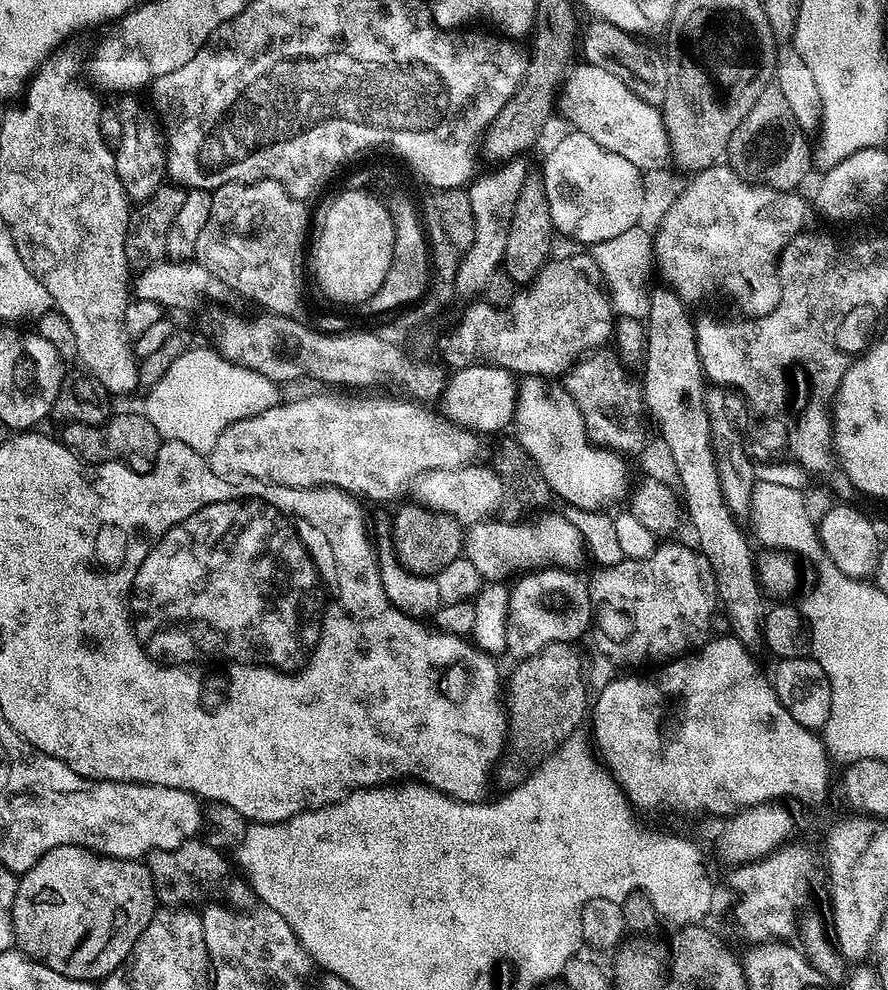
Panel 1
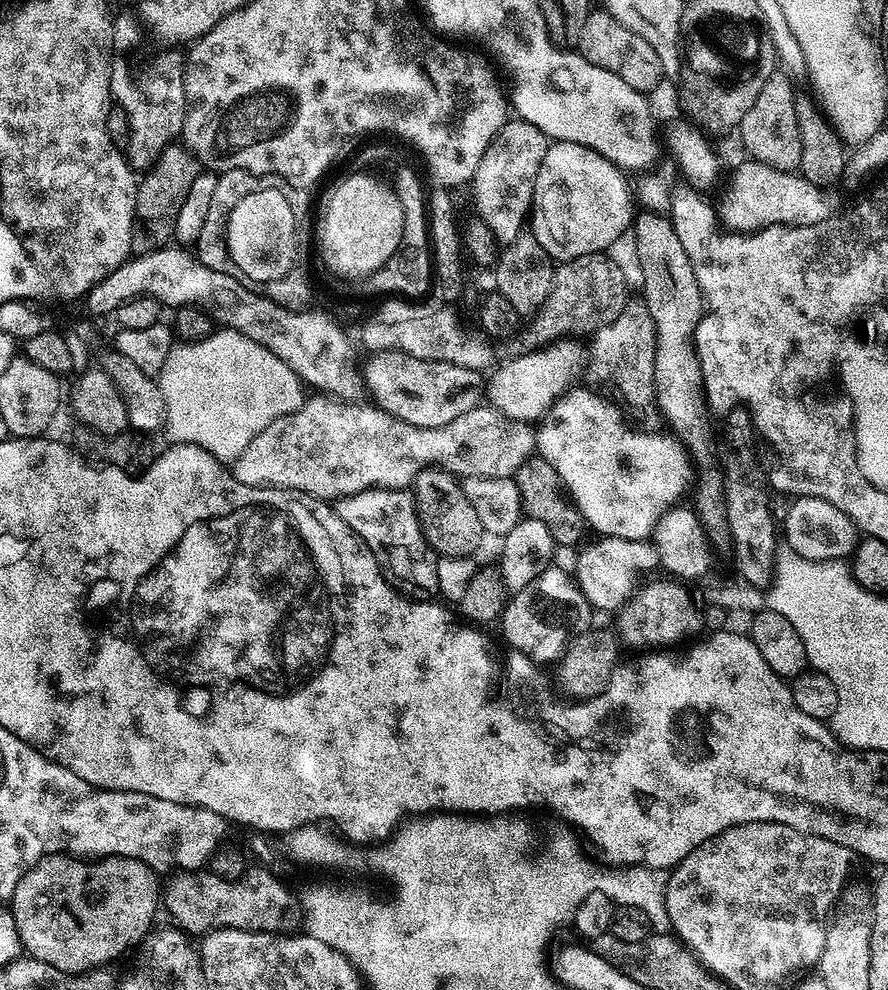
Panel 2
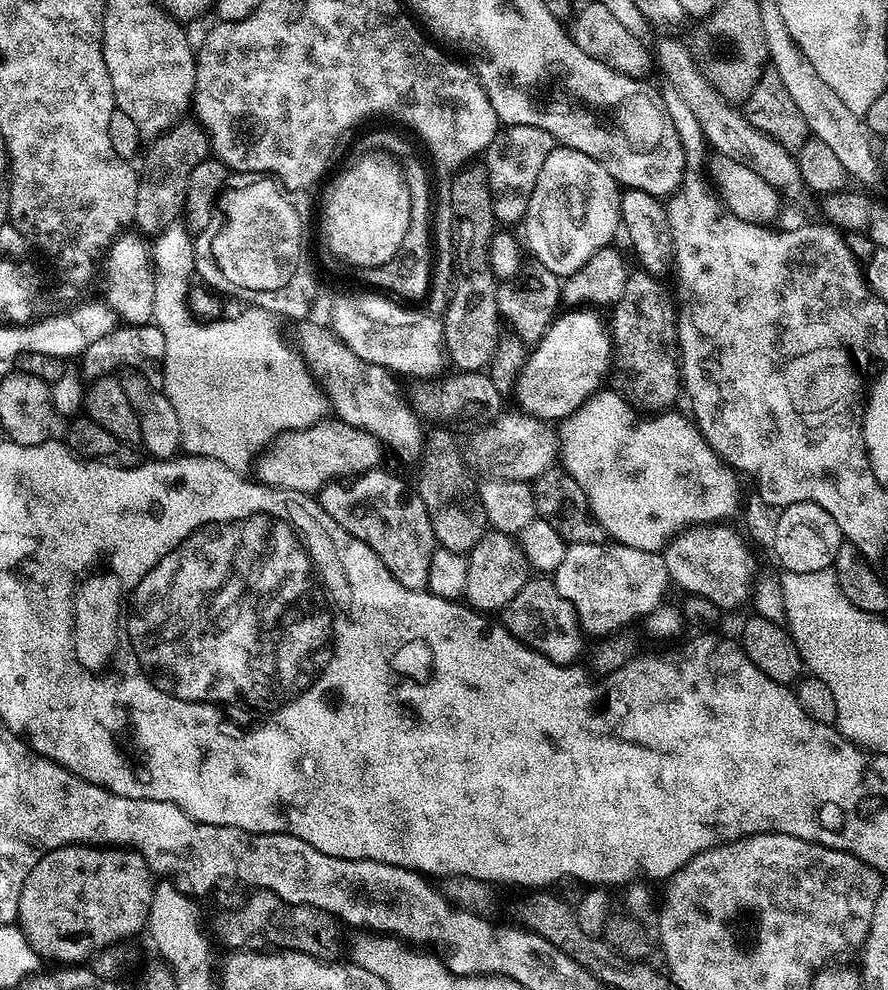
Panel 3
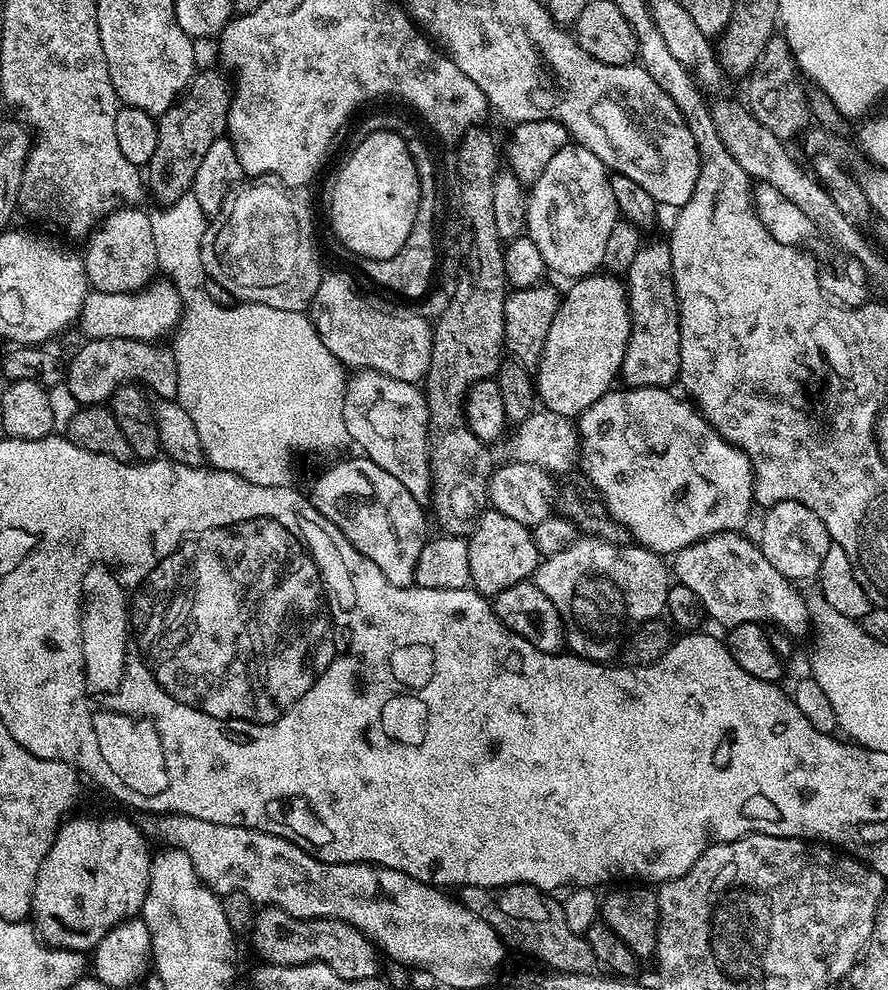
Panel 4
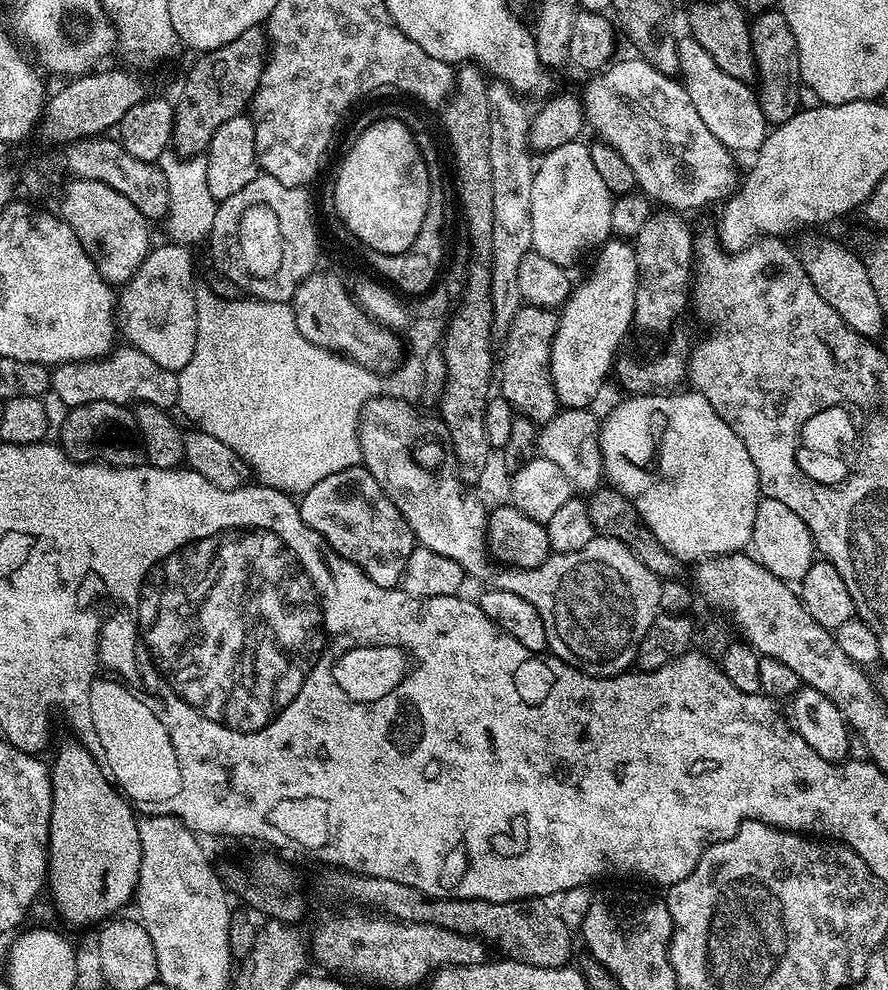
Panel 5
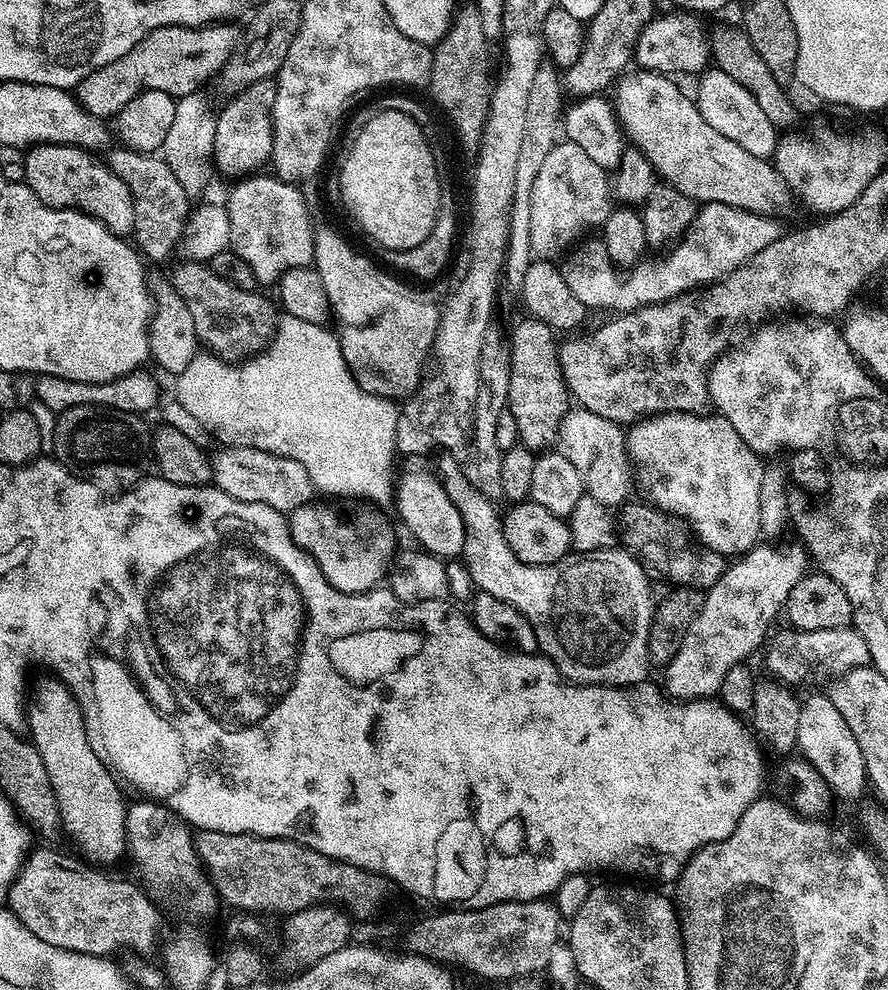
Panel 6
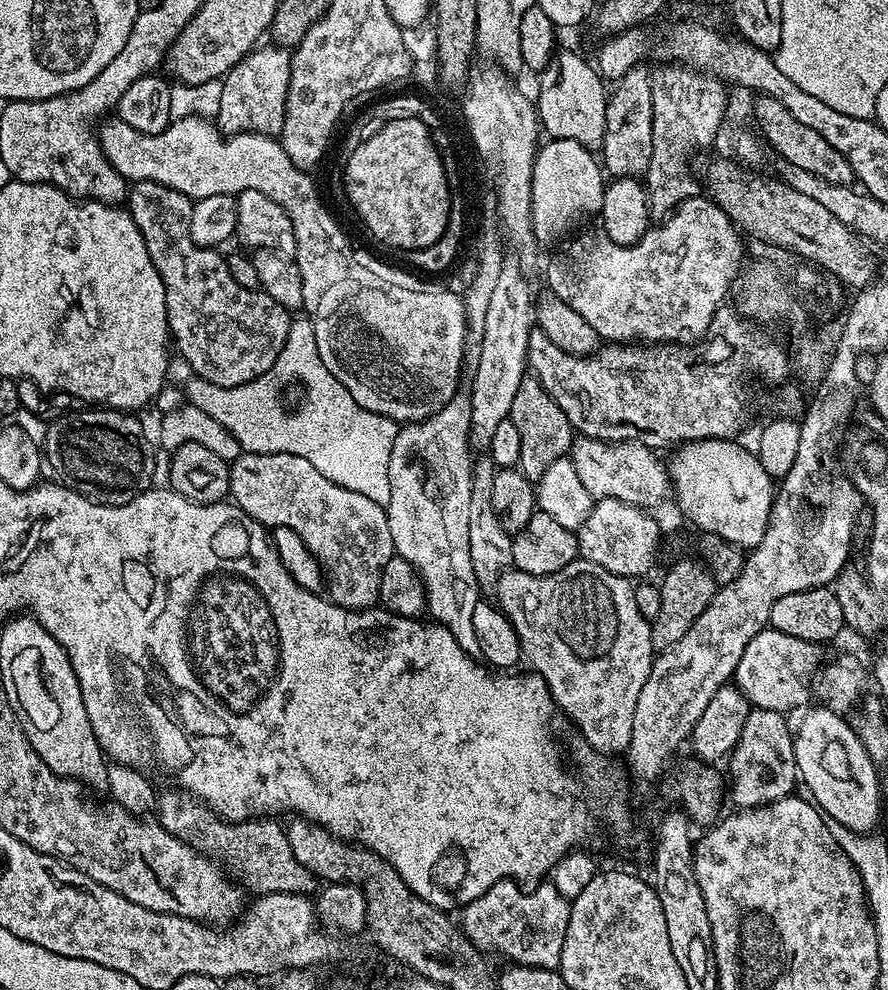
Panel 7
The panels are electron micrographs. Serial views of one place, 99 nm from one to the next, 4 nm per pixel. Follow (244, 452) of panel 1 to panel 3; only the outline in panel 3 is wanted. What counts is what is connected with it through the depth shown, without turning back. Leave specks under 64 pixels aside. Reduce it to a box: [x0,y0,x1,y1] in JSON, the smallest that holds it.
[254,410,558,494]

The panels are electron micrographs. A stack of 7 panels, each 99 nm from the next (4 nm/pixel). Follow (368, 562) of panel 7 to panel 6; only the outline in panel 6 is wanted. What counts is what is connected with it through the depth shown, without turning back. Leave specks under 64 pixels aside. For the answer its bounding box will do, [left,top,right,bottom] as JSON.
[212,446,314,514]

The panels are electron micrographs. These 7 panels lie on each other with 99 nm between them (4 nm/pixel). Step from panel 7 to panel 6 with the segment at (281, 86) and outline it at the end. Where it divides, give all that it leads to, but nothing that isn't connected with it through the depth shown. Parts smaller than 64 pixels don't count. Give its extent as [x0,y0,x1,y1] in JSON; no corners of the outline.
[211,80,276,178]

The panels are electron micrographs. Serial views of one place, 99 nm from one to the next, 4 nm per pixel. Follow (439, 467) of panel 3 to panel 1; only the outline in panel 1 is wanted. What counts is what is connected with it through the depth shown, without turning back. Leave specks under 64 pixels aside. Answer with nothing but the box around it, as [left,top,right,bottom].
[391,502,465,576]

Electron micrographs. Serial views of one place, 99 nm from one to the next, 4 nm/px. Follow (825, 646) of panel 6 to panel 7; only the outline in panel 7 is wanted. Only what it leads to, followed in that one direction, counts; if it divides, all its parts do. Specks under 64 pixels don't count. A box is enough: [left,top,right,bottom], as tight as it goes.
[733,626,823,714]

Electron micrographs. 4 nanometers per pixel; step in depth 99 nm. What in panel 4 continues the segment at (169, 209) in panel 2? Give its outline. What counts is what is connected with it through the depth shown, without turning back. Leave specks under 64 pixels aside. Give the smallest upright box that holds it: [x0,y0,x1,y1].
[146,71,233,205]

